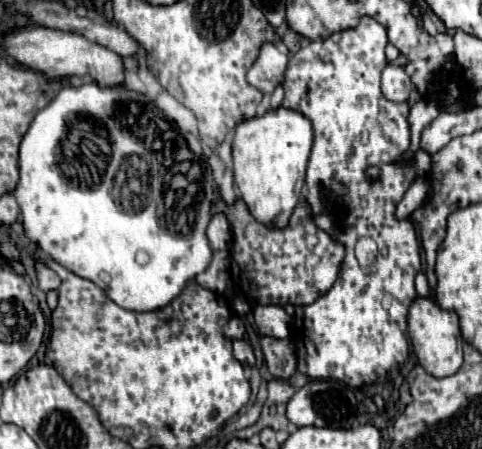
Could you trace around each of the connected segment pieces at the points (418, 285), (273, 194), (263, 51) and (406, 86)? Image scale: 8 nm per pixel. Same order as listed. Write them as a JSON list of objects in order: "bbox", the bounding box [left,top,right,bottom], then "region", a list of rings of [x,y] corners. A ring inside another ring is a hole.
[{"bbox":[415,271,431,296],"region":[[[421,271],[418,272],[418,274],[415,277],[415,289],[418,296],[431,296],[431,291],[428,285],[426,275]]]},{"bbox":[232,107,312,227],"region":[[[278,107],[260,117],[242,119],[234,129],[232,163],[234,183],[250,213],[264,225],[284,227],[292,209],[298,205],[304,173],[312,149],[312,123],[294,109]]]},{"bbox":[246,43,288,93],"region":[[[262,43],[254,65],[246,73],[246,81],[262,93],[272,93],[284,81],[286,65],[288,57],[274,43]]]},{"bbox":[380,65,412,103],"region":[[[388,65],[382,71],[382,85],[380,87],[382,87],[382,93],[386,99],[390,99],[394,103],[402,103],[408,99],[412,83],[410,83],[410,77],[406,75],[406,71],[402,67]]]}]

